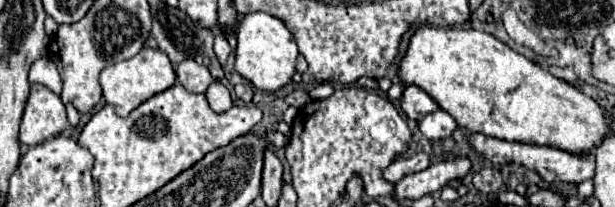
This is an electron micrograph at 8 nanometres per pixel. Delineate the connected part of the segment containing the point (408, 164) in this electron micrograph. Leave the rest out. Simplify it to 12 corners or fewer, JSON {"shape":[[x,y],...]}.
{"shape":[[417,153],[395,159],[383,171],[385,181],[397,183],[405,175],[429,167],[429,155]]}

